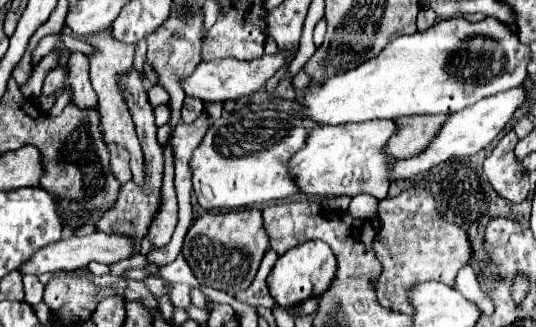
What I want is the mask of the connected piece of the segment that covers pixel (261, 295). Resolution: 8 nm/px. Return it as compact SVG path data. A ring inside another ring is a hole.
M267 249L265 257L263 257L263 261L261 261L261 265L259 265L257 277L253 279L253 283L251 283L249 289L245 289L245 291L241 291L241 293L235 295L237 301L247 303L247 305L251 305L251 307L257 307L257 305L263 305L263 307L267 307L267 309L273 307L273 297L269 295L267 277L269 277L269 271L271 271L271 267L275 265L277 257L279 257L279 255L277 255L273 249Z

